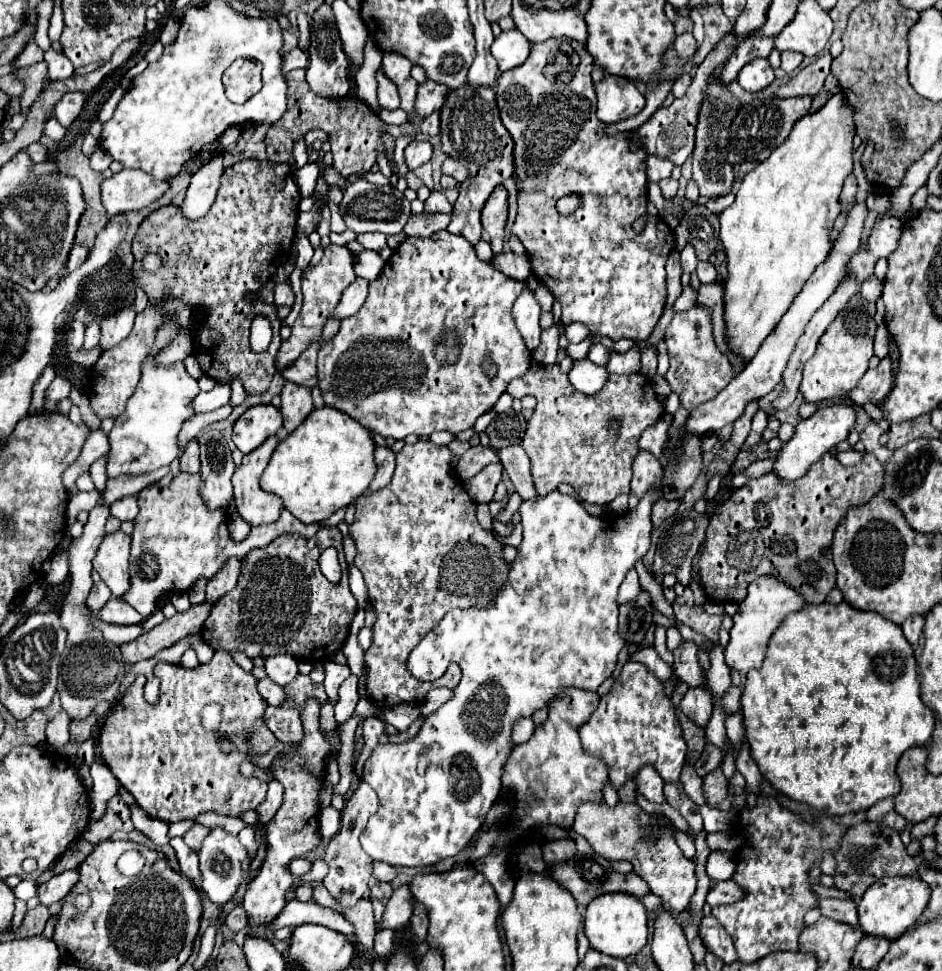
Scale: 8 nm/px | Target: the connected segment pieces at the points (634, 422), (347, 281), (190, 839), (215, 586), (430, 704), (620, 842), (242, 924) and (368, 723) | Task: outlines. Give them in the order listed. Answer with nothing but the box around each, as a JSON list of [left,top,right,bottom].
[[506,364,664,504],[276,244,356,370],[182,824,208,852],[206,558,242,600],[420,688,452,716],[574,802,696,914],[224,906,248,932],[355,718,384,780]]

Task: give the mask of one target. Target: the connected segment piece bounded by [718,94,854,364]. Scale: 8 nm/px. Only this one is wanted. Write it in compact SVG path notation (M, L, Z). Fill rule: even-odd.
M834 94L816 114L806 114L794 124L790 136L780 144L770 158L758 164L742 180L732 206L720 214L720 240L726 252L728 276L724 284L724 322L726 322L726 342L728 348L748 364L762 342L774 332L780 318L790 308L792 300L800 294L804 282L814 274L816 266L824 262L834 246L830 230L836 216L842 212L838 202L842 192L842 182L852 174L852 106L844 100L840 104L840 94Z

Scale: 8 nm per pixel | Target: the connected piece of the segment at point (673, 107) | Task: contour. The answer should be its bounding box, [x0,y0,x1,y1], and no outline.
[634,34,740,166]

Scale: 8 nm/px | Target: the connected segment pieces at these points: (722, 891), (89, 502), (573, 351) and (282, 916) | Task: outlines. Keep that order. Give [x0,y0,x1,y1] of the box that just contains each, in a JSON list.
[[706,880,744,906],[66,490,98,524],[567,335,592,360],[268,900,355,937]]

